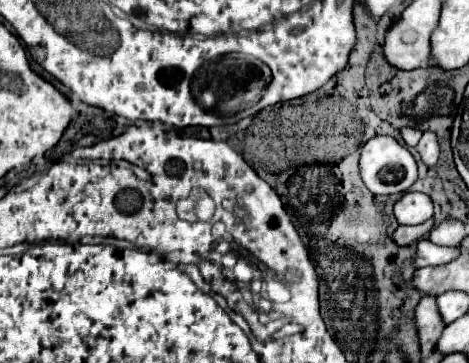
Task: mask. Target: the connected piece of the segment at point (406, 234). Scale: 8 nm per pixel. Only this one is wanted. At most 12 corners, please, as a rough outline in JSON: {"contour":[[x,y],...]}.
{"contour":[[434,220],[418,226],[398,226],[394,242],[400,246],[414,244],[434,226]]}

